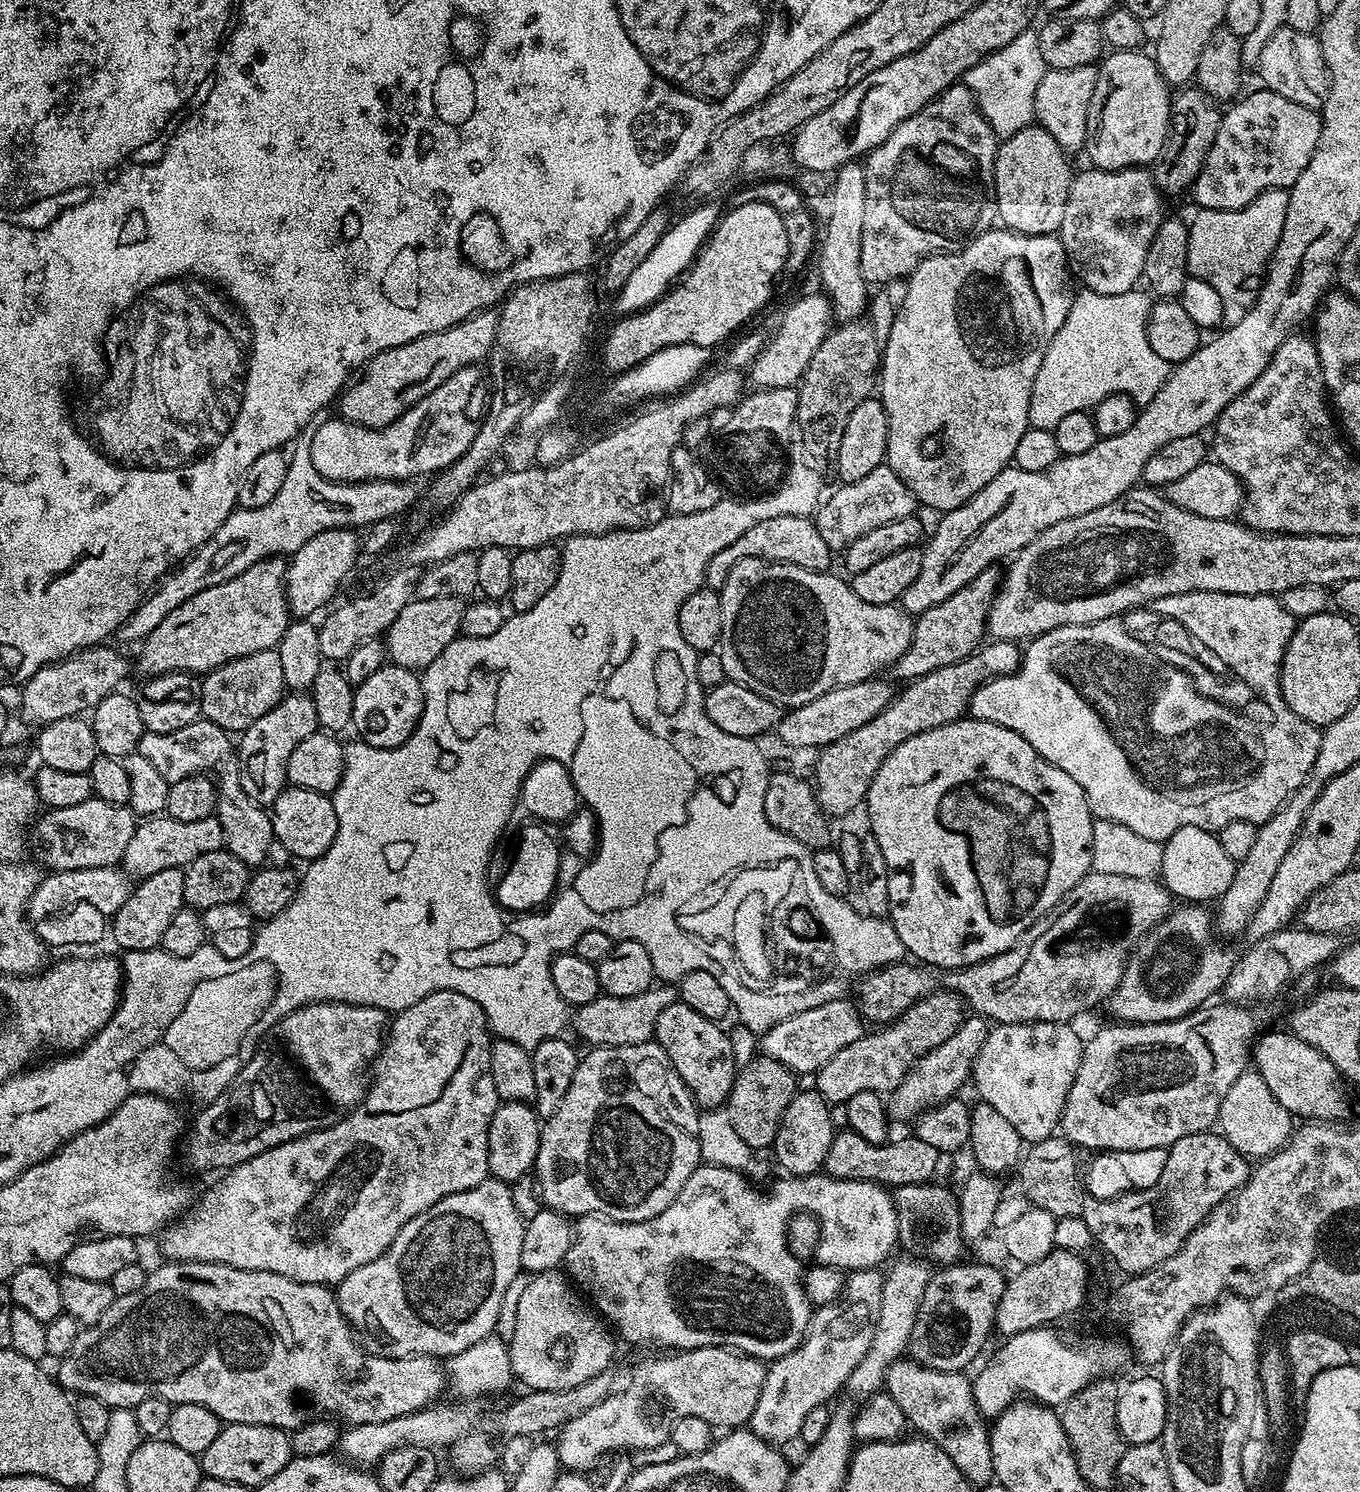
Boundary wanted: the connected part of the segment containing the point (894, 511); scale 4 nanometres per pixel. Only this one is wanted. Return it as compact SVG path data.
M887 463L879 464L866 478L858 482L841 483L840 489L832 497L825 499L814 513L818 534L822 534L826 546L834 550L843 550L850 546L862 534L870 534L877 526L886 526L886 522L913 515L918 508L915 494L888 468Z

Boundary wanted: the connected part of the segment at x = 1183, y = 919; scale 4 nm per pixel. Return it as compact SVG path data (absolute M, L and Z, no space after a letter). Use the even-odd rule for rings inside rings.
M1196 902L1181 903L1141 939L1128 958L1120 985L1106 1001L1106 1008L1116 1015L1113 1017L1117 1021L1165 1024L1168 1020L1189 1016L1223 989L1238 956L1216 944L1213 917L1204 908L1207 907Z

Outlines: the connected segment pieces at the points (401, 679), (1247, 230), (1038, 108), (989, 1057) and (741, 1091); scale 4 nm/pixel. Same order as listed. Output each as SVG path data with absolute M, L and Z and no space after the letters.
M388 662L366 682L355 685L352 722L359 739L371 748L397 748L416 731L424 709L424 691L420 676L413 669Z
M1283 188L1260 192L1250 206L1242 210L1210 210L1197 211L1196 217L1188 224L1188 270L1191 275L1202 278L1222 294L1222 310L1228 324L1237 324L1252 309L1258 298L1260 285L1264 283L1264 273L1268 270L1268 262L1272 259L1272 251L1278 246L1278 238L1282 234L1282 222L1286 222L1286 206L1288 192Z
M1074 66L1074 70L1048 68L1042 82L1038 82L1038 94L1034 94L1035 123L1045 128L1069 154L1083 153L1086 142L1086 118L1090 114L1090 98L1094 98L1094 86L1098 86L1099 67Z
M1068 1022L996 1024L989 1031L978 1058L972 1062L970 1080L973 1085L976 1083L976 1092L980 1095L977 1097L994 1106L994 1110L1018 1130L1021 1141L1029 1145L1047 1140L1060 1123L1080 1056L1084 1053L1082 1036L1080 1040L1072 1027Z
M763 1054L757 1055L757 1060L752 1060L748 1065L741 1067L736 1074L736 1080L732 1083L732 1089L726 1101L726 1109L729 1114L730 1123L734 1126L734 1131L746 1142L747 1146L753 1150L771 1149L778 1126L782 1122L782 1114L786 1114L786 1106L796 1096L798 1091L797 1073L790 1071L782 1062Z

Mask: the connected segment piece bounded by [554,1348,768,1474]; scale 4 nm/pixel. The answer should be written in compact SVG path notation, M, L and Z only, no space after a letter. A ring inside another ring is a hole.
M690 1348L687 1350L676 1350L671 1354L664 1354L661 1360L644 1360L632 1373L628 1376L628 1385L625 1388L617 1387L609 1394L605 1400L598 1402L598 1406L590 1406L590 1410L586 1410L584 1414L578 1414L576 1418L570 1418L559 1429L560 1437L554 1440L556 1453L560 1459L561 1469L570 1472L587 1473L589 1468L596 1465L600 1457L605 1456L607 1452L619 1452L621 1450L635 1450L637 1448L649 1448L650 1446L658 1446L661 1442L666 1442L672 1434L674 1422L678 1422L678 1418L702 1418L705 1422L710 1422L713 1429L716 1430L740 1430L751 1421L754 1414L754 1406L758 1406L758 1394L762 1394L762 1386L764 1379L768 1373L765 1361L747 1356L745 1352L734 1352L731 1348Z

